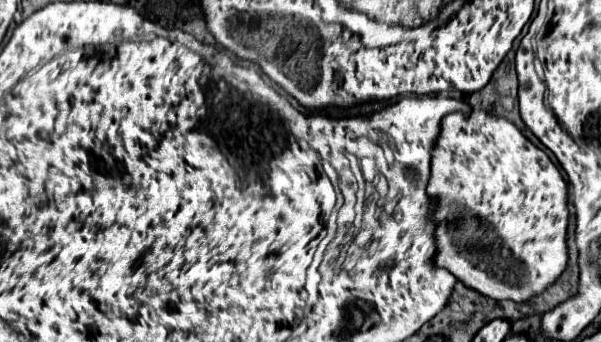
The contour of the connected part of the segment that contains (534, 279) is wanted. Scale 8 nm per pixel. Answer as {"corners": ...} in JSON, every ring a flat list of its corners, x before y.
{"corners":[[471,107,467,115,459,111,445,115,441,121,441,133,431,151,427,195,435,209,435,265,451,271,457,281,479,295,495,301,509,299,525,303,551,287,567,269,567,183,549,155,535,147,513,121,491,115,481,107]]}

